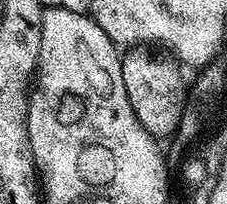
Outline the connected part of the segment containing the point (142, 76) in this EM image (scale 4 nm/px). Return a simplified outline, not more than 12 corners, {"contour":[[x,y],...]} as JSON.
{"contour":[[130,46],[124,90],[140,126],[170,138],[188,101],[165,51]]}

